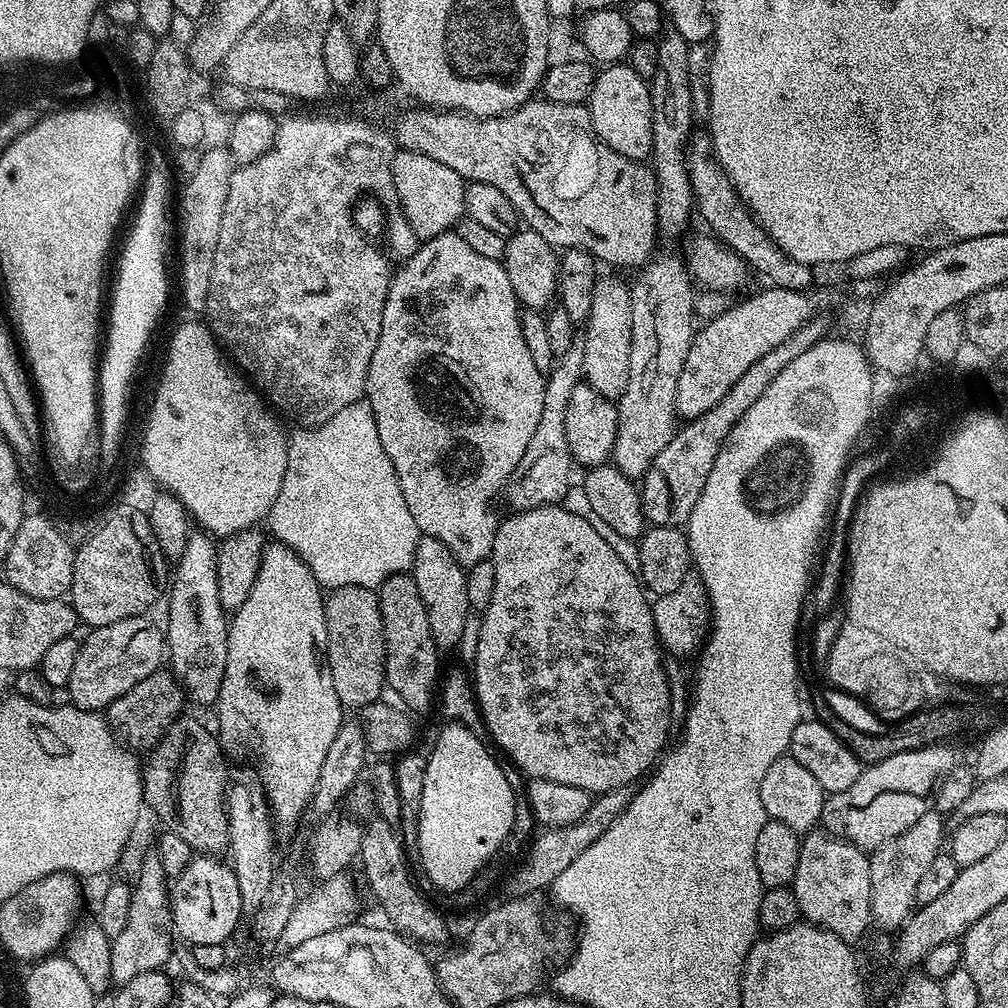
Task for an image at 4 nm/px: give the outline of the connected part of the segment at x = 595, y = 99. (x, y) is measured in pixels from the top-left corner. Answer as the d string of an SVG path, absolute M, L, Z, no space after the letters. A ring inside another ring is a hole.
M627 63L610 64L601 67L596 72L596 80L592 84L592 93L588 95L586 101L596 137L610 150L622 154L628 160L644 162L652 154L652 103L648 93L649 87L649 81L638 78L638 74L634 74L634 70Z

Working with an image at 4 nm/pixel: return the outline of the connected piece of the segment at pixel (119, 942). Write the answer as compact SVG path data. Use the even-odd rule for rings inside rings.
M148 850L141 858L136 876L126 926L122 934L111 937L110 974L113 985L116 986L131 982L132 979L138 978L138 974L163 969L164 963L168 959L171 961L174 956L170 877L162 870L162 862L158 862L155 851Z

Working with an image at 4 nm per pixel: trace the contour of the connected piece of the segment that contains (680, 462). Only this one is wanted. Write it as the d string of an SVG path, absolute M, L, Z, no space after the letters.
M817 314L774 350L754 362L716 406L677 429L665 449L654 458L654 462L648 467L640 482L644 517L651 525L679 527L687 523L702 490L705 489L706 479L710 476L717 454L724 447L725 438L732 432L734 425L745 416L755 402L758 402L763 391L770 386L770 382L790 362L794 362L799 355L823 339L825 336L820 333L820 314Z

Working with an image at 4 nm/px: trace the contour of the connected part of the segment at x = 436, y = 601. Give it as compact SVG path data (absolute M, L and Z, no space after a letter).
M424 536L416 547L416 557L410 569L410 575L422 594L426 614L430 614L430 630L434 634L436 647L441 650L455 649L462 638L462 628L469 616L468 599L466 598L466 569L450 554L450 550L438 538Z

